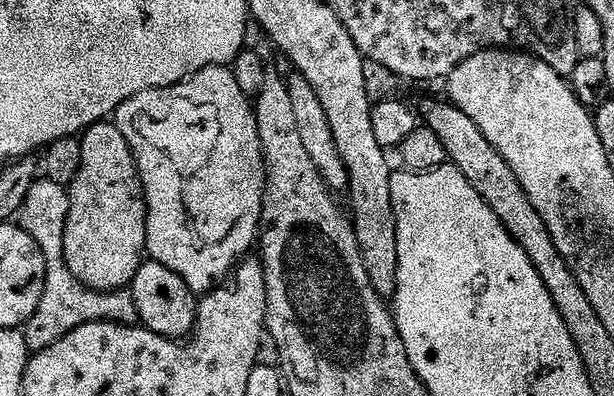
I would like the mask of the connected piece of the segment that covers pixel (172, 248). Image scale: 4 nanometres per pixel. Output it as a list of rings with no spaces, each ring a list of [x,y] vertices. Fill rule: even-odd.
[[[207,66],[197,70],[191,78],[185,78],[178,84],[157,90],[147,90],[126,100],[116,109],[114,121],[122,132],[122,136],[126,136],[126,144],[130,144],[136,167],[140,173],[140,185],[144,188],[144,202],[148,206],[148,215],[146,216],[147,257],[153,262],[170,268],[170,272],[178,272],[178,276],[182,276],[182,280],[186,280],[186,284],[197,296],[207,294],[214,286],[212,278],[216,278],[215,280],[227,279],[241,259],[251,251],[248,249],[251,246],[253,249],[258,238],[260,213],[264,207],[266,175],[264,173],[264,149],[260,147],[260,133],[253,103],[242,92],[242,88],[238,88],[238,80],[234,80],[228,66]]]

